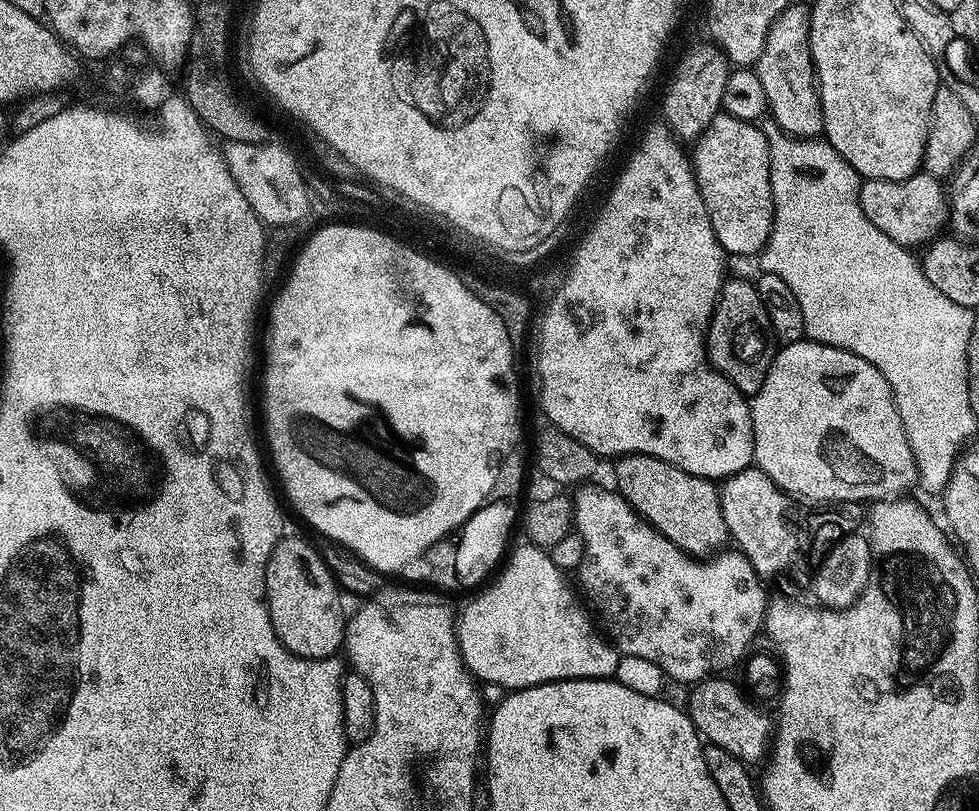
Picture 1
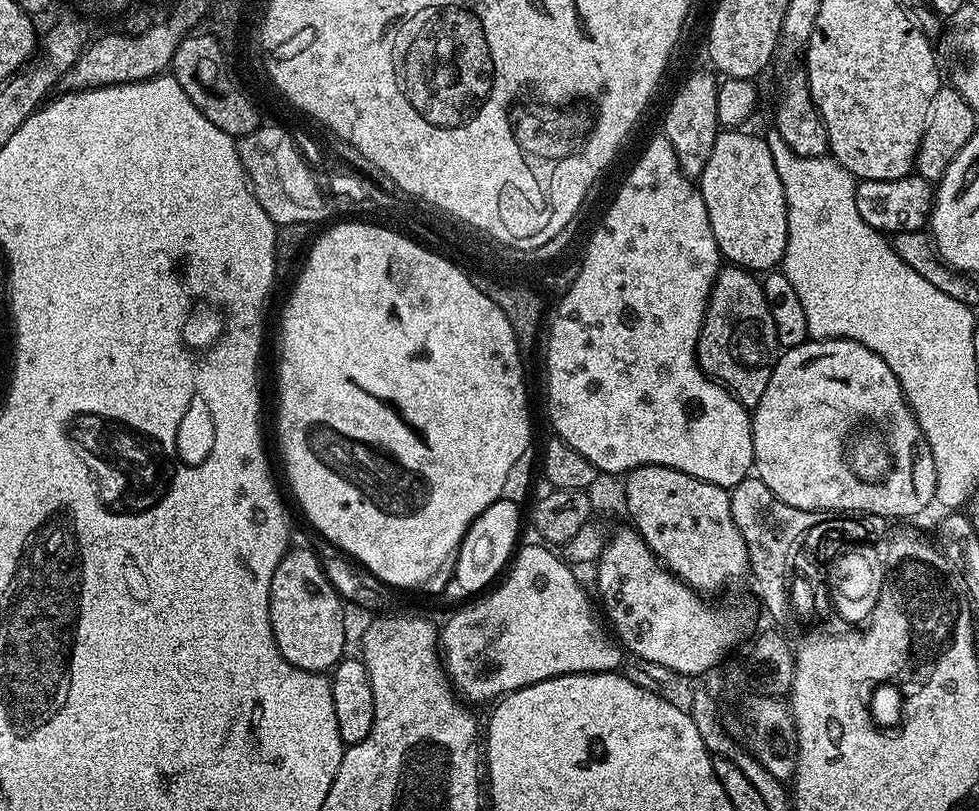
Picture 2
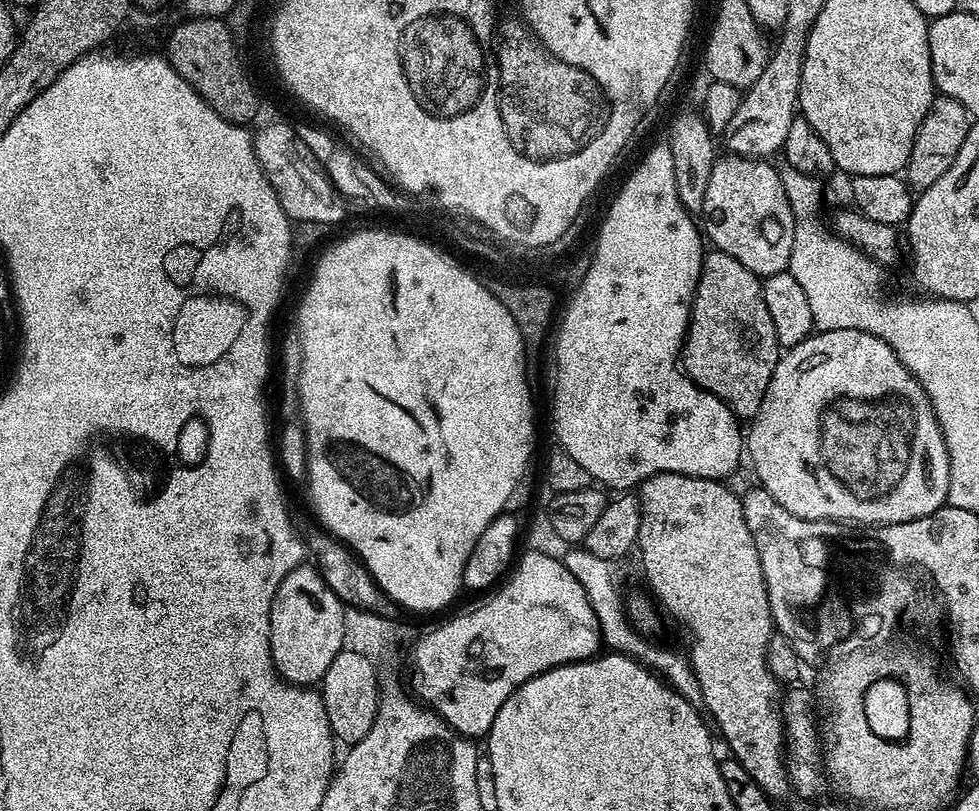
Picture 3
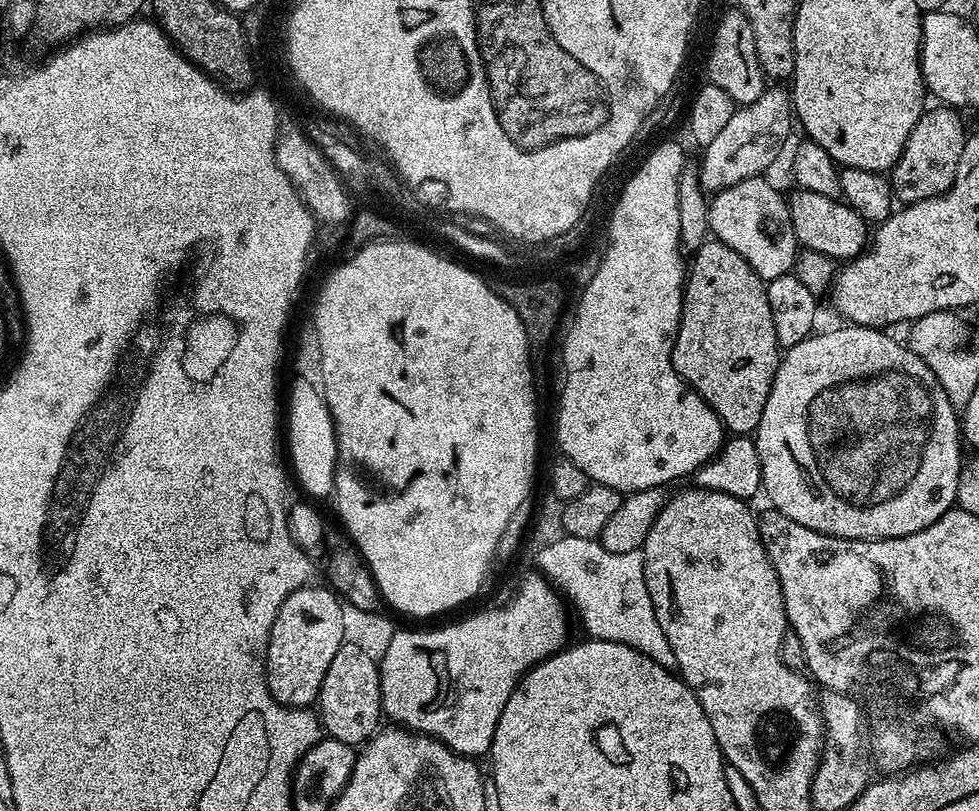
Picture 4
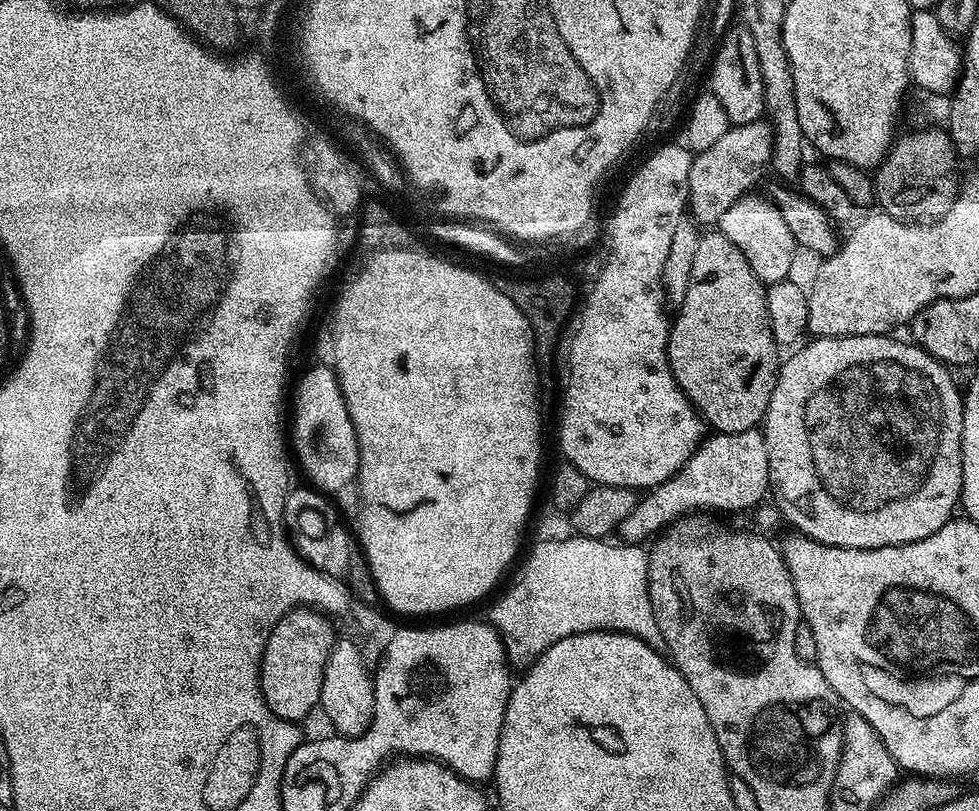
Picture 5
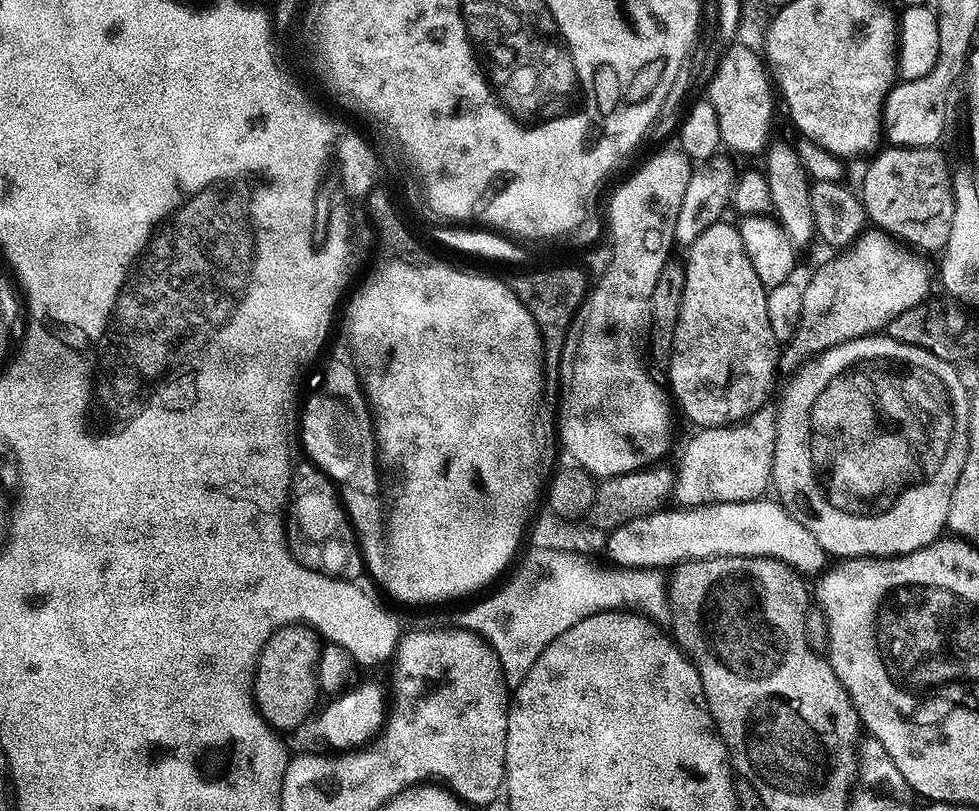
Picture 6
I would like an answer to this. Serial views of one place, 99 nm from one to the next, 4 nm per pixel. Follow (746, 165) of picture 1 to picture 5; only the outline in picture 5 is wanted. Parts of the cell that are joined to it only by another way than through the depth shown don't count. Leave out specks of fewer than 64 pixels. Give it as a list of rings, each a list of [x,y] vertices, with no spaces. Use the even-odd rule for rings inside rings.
[[[749,194],[736,200],[734,206],[730,206],[726,214],[722,214],[718,230],[726,238],[730,238],[730,242],[734,242],[734,246],[738,246],[742,254],[746,254],[750,270],[754,270],[756,277],[767,286],[787,280],[793,275],[792,263],[796,260],[798,247],[780,210],[770,199],[756,195]]]

